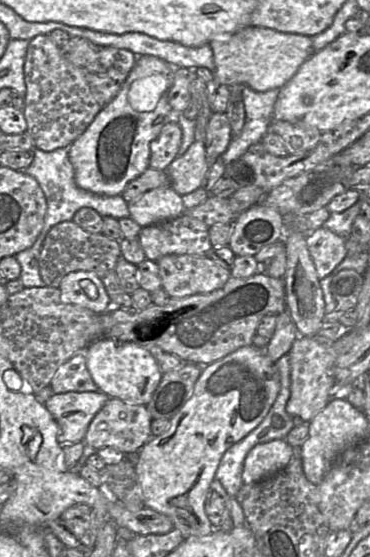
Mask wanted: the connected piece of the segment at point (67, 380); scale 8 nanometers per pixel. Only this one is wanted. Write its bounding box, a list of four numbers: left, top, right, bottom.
[49,353,99,394]

